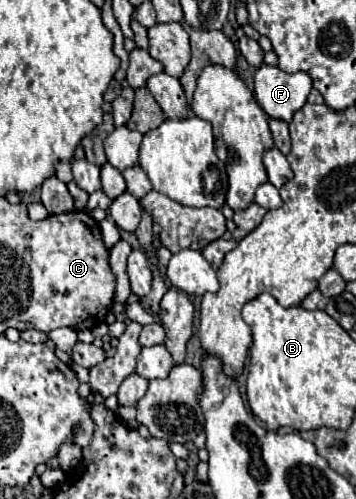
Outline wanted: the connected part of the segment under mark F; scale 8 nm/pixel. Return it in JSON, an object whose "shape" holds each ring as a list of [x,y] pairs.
{"shape":[[[261,65],[255,73],[255,99],[275,119],[289,123],[293,113],[307,103],[311,77],[305,71],[285,73],[273,65]]]}

